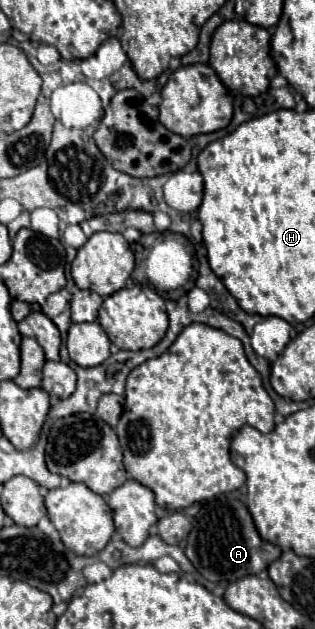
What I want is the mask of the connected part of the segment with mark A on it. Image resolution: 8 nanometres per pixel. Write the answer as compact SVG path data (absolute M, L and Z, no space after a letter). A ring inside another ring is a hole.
M215 497L203 503L199 513L191 521L193 521L193 529L191 535L187 537L185 555L207 581L219 583L221 579L225 579L233 583L245 575L257 575L281 555L279 547L259 537L249 509L237 499ZM221 531L225 531L223 539L221 537L217 539L217 533Z

